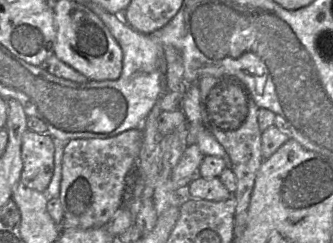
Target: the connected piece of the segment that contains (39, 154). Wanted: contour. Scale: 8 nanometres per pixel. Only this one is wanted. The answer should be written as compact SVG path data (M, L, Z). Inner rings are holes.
M26 130L21 142L23 167L19 182L44 193L53 175L54 150L54 141L50 135Z

